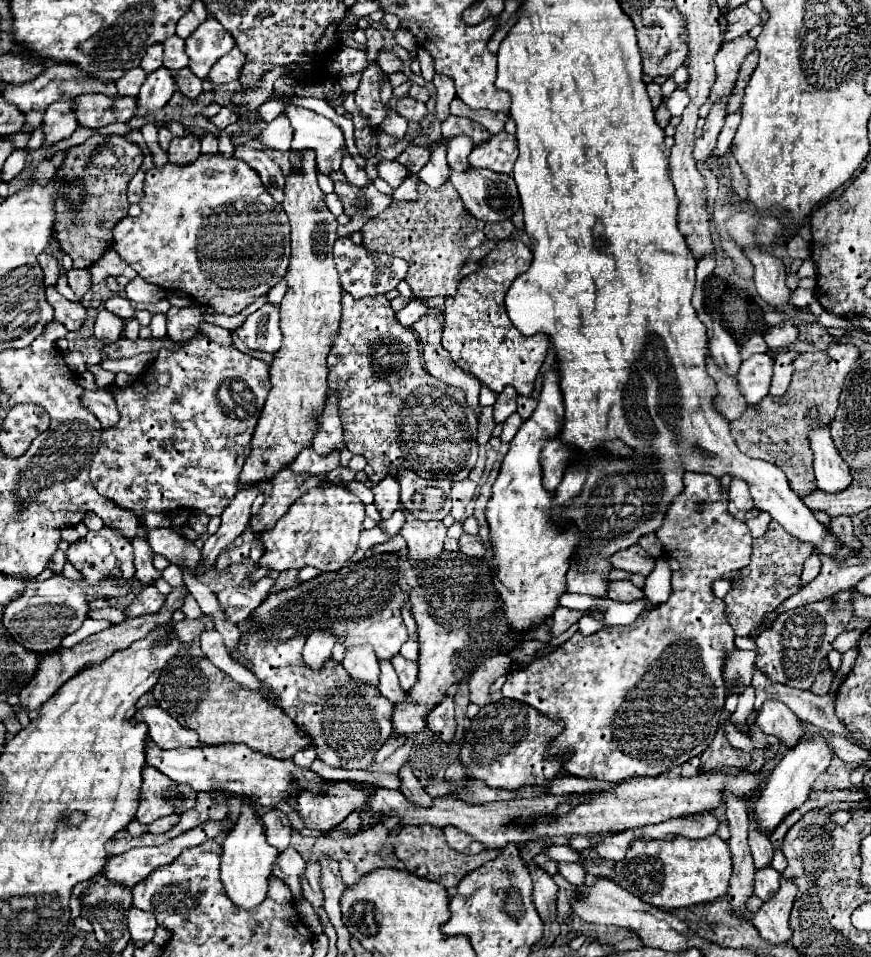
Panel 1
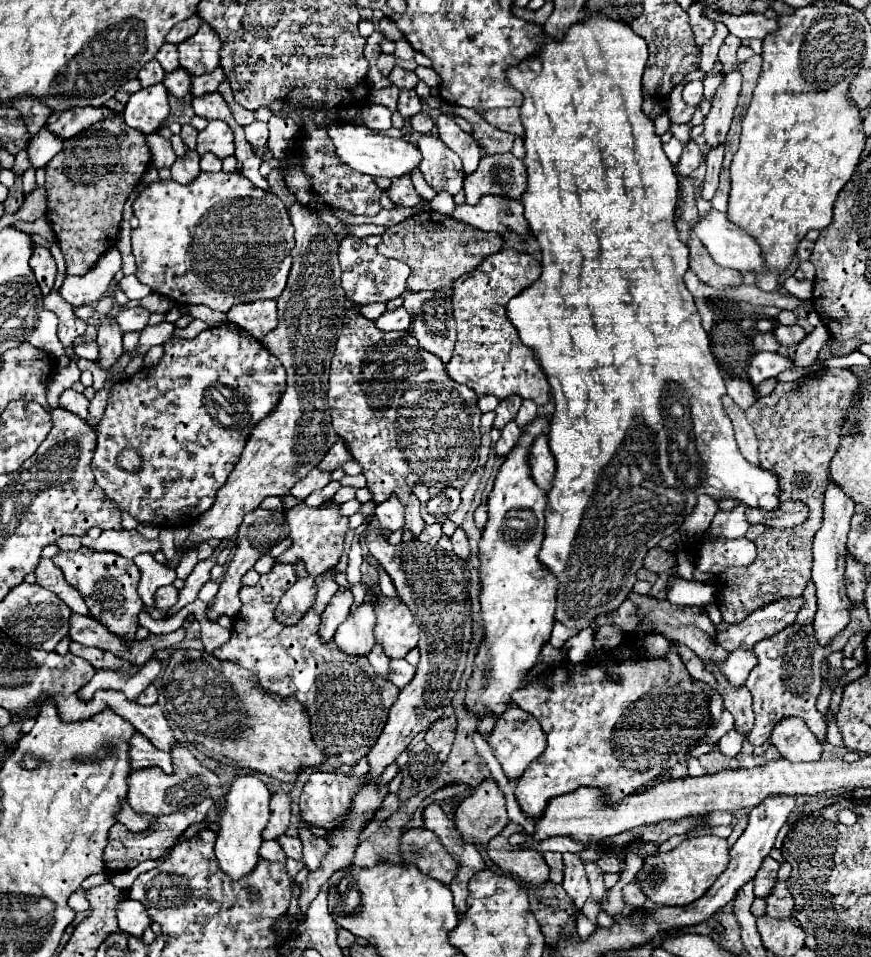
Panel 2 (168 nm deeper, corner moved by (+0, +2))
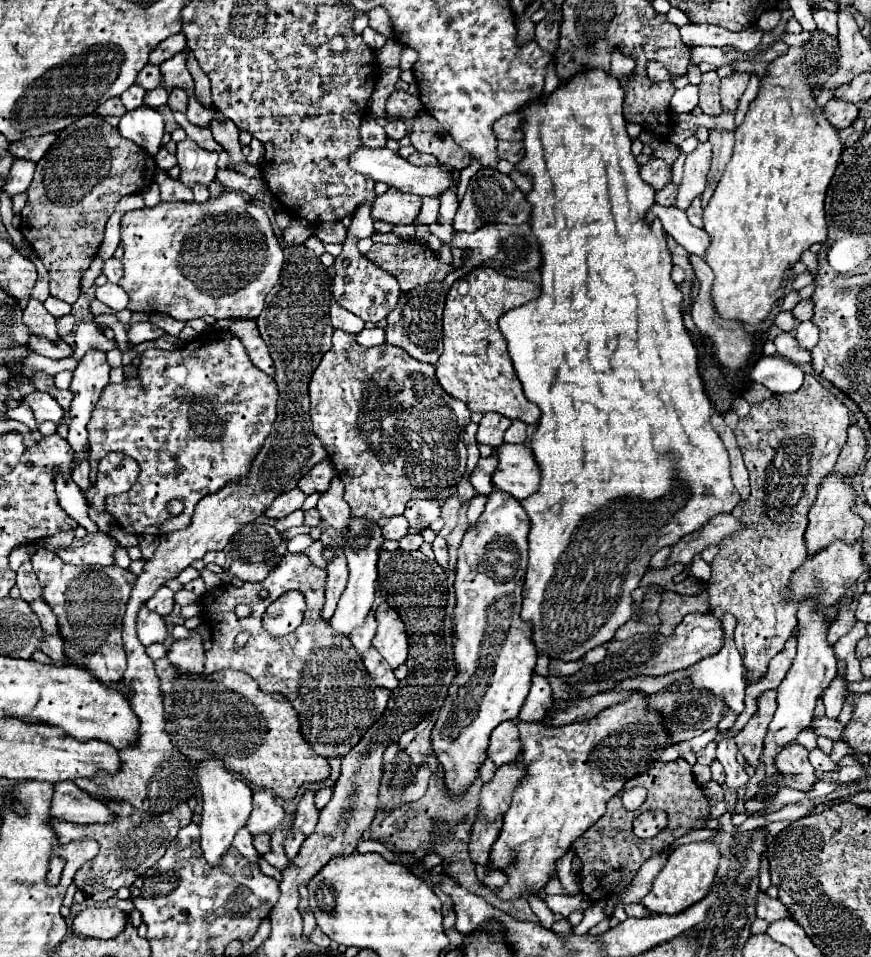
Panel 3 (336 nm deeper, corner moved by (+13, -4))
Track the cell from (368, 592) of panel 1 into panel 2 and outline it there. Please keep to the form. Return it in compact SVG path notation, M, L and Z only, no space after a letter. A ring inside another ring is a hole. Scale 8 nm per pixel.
M377 595L379 601L375 603L375 615L377 615L377 625L375 625L375 639L381 641L385 655L387 657L405 657L411 649L417 647L419 641L419 625L415 623L411 611L399 611L399 603L395 599L389 599L385 595Z

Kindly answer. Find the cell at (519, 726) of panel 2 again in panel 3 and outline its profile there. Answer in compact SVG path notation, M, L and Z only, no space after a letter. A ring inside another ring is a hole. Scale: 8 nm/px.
M514 721L500 723L490 735L488 757L494 761L496 767L502 767L506 763L516 763L520 753L522 753L522 743L516 723Z

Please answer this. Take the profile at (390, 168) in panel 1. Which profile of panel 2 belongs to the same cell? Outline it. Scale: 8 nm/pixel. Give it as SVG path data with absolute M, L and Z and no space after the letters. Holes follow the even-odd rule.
M401 177L401 181L393 181L387 189L387 195L393 201L393 205L399 207L415 207L417 203L421 203L421 197L413 187L411 177Z

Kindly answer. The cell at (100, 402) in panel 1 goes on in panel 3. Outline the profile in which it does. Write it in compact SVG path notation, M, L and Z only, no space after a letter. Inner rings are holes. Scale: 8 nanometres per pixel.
M34 391L28 397L24 397L24 401L32 407L36 421L54 421L58 423L64 415L64 409L58 405L56 399L52 399L52 395L44 393L44 391Z

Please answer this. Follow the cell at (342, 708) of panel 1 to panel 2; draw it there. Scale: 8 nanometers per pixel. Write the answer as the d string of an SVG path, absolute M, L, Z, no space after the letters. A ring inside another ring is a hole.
M301 561L295 565L277 563L271 573L261 575L257 585L241 589L239 595L243 607L235 617L231 639L215 649L213 657L253 671L263 689L281 697L295 697L307 709L315 743L323 747L327 755L335 755L351 765L363 759L369 745L377 741L377 733L385 727L389 707L397 699L399 689L391 681L379 677L365 657L349 657L335 645L335 641L321 641L321 613L339 589L333 579L335 573L335 569L329 569L317 575L317 603L297 625L285 627L275 619L279 597L283 595L283 589L289 589L297 579L303 579L309 573ZM265 595L271 595L273 601L267 603Z

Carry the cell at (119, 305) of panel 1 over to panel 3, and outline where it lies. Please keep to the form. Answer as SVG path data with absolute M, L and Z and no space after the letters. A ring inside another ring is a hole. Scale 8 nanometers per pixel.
M132 323L130 325L130 329L128 329L128 339L134 343L134 345L138 345L138 343L142 343L142 341L154 341L154 339L158 339L158 337L162 337L164 335L164 331L162 329L158 329L156 325L152 325L152 323Z

